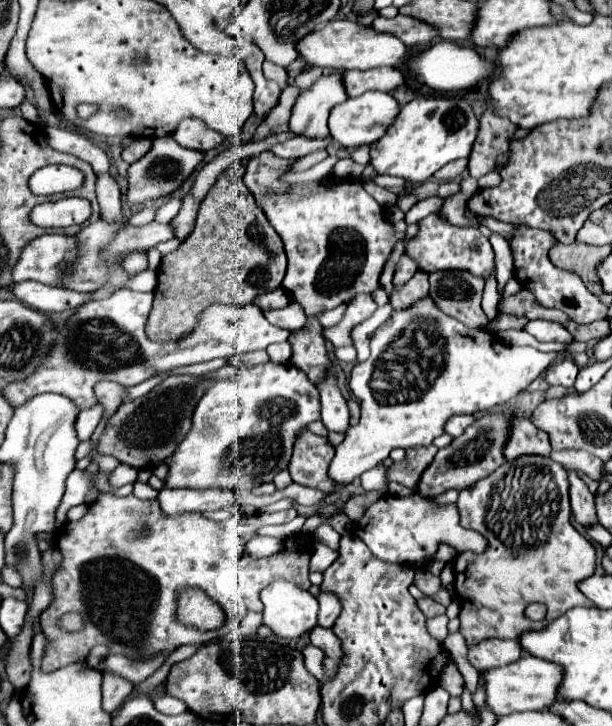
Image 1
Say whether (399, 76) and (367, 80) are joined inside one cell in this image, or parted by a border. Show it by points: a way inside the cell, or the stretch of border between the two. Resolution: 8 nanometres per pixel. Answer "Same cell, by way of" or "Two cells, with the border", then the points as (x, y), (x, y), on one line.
Same cell, by way of (383, 80)

